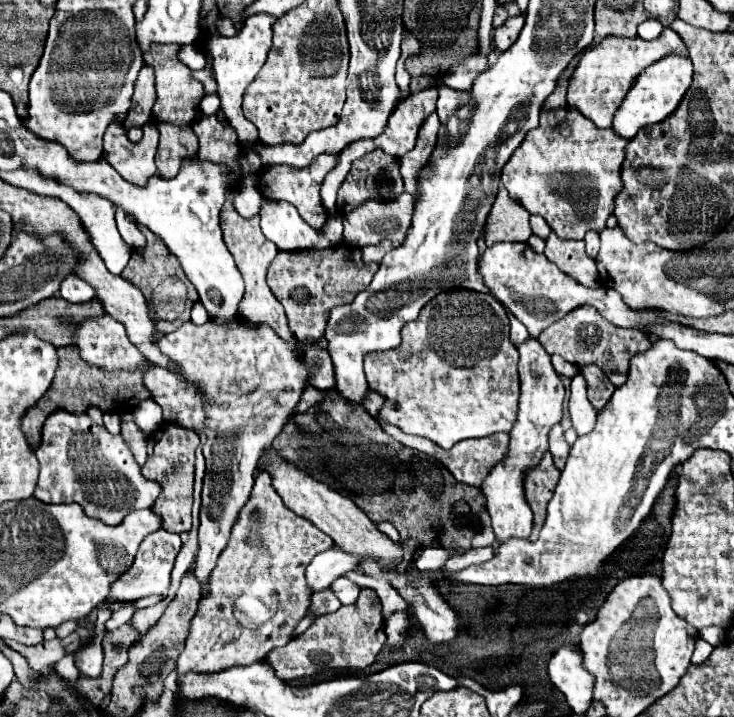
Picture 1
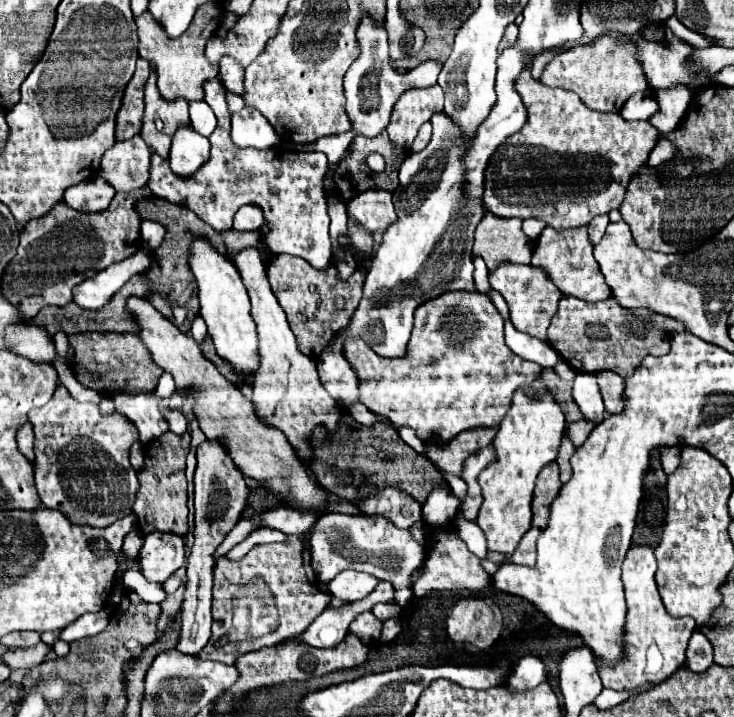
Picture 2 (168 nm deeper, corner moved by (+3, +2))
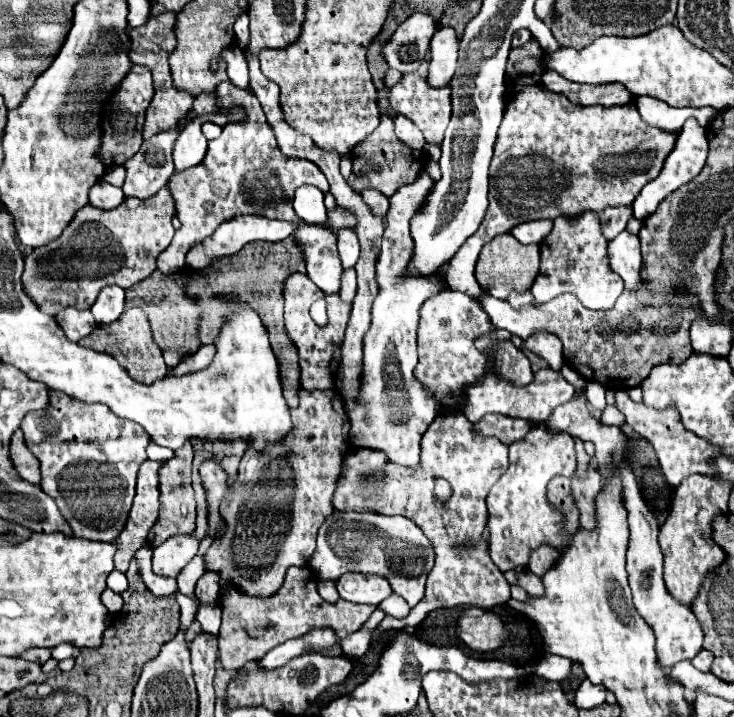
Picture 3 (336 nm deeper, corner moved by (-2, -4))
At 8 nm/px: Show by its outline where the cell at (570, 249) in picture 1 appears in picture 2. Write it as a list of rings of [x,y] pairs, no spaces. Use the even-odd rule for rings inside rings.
[[[546,226],[536,242],[532,254],[532,266],[542,268],[562,294],[570,294],[586,302],[600,302],[612,296],[612,290],[610,286],[606,286],[598,262],[592,256],[592,244],[588,240],[586,226],[568,228],[568,230],[556,230],[552,226]]]

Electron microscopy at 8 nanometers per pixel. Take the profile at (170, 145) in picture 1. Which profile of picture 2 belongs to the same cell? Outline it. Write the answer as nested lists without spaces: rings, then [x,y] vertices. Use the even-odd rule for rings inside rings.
[[[152,66],[150,78],[146,82],[144,90],[144,118],[142,118],[142,130],[140,136],[144,142],[162,158],[168,158],[170,142],[174,136],[174,130],[178,126],[188,124],[188,102],[184,98],[176,100],[164,100],[156,86],[156,70]]]

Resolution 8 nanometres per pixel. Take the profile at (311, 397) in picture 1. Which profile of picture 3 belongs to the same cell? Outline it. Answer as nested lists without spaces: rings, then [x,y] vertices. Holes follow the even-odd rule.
[[[299,386],[297,390],[297,398],[299,398],[299,406],[291,410],[291,422],[293,422],[293,428],[291,432],[281,440],[281,444],[267,444],[267,448],[263,448],[263,452],[251,448],[251,444],[247,446],[243,458],[241,458],[241,466],[239,466],[239,476],[237,480],[233,482],[231,486],[231,492],[223,498],[221,502],[221,514],[223,518],[227,520],[227,532],[217,538],[211,548],[207,550],[205,554],[205,564],[207,564],[207,570],[217,570],[221,574],[221,588],[225,588],[227,580],[233,580],[239,584],[239,588],[247,590],[247,594],[259,594],[261,596],[271,596],[271,592],[279,590],[279,586],[283,584],[283,578],[285,578],[285,570],[289,566],[305,566],[307,560],[311,558],[313,550],[315,550],[315,538],[317,538],[317,530],[319,526],[333,514],[333,504],[331,504],[331,498],[333,498],[333,492],[335,492],[335,482],[339,478],[339,472],[341,472],[341,462],[343,462],[343,456],[347,454],[347,448],[349,448],[349,430],[351,430],[351,422],[345,414],[345,404],[343,404],[343,398],[339,396],[339,392],[333,388],[333,390],[311,390],[307,392],[305,388]]]

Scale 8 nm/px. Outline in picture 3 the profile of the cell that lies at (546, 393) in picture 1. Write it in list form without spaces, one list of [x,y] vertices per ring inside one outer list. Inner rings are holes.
[[[531,424],[527,436],[509,446],[509,470],[499,478],[487,496],[491,532],[489,552],[501,572],[525,566],[529,552],[541,544],[555,544],[557,550],[569,544],[569,536],[559,536],[563,516],[557,508],[547,504],[547,482],[555,476],[571,476],[575,472],[573,438],[567,432],[551,432],[547,424]]]

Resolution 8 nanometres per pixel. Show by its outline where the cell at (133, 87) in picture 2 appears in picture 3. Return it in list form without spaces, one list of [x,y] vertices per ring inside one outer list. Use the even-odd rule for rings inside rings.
[[[133,66],[131,72],[125,76],[127,80],[121,82],[119,90],[115,92],[109,110],[117,112],[115,114],[115,124],[103,124],[103,146],[99,150],[99,156],[103,158],[105,166],[111,164],[123,164],[125,160],[129,160],[141,146],[141,130],[143,130],[143,116],[145,110],[153,98],[153,80],[151,80],[151,72],[147,66]]]

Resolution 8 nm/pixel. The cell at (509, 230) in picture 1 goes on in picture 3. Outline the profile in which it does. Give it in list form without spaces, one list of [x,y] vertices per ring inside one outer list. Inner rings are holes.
[[[499,234],[493,240],[489,240],[477,260],[477,280],[481,286],[489,288],[491,296],[505,300],[511,290],[529,290],[535,276],[539,272],[539,244],[523,246],[515,236],[511,234]]]

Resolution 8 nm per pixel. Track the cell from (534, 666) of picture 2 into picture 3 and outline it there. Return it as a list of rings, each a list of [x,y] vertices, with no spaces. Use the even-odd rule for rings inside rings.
[[[547,654],[535,668],[533,674],[543,678],[543,680],[551,680],[551,682],[561,682],[567,678],[567,674],[571,672],[571,664],[567,658],[559,658],[555,654]]]

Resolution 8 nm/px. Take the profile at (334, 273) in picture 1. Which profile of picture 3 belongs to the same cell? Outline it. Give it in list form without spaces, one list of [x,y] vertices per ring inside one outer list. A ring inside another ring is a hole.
[[[295,272],[287,276],[285,280],[285,328],[299,348],[299,366],[301,366],[301,384],[305,390],[315,388],[333,388],[335,386],[335,374],[339,368],[339,346],[341,346],[341,334],[347,328],[349,320],[349,306],[337,296],[337,294],[323,294],[323,300],[327,302],[327,316],[329,322],[325,326],[319,326],[309,316],[309,306],[319,300],[319,288],[309,280],[307,274]]]

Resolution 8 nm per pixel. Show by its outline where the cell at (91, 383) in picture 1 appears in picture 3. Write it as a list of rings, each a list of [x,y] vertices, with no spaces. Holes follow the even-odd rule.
[[[131,308],[125,310],[121,314],[119,320],[115,320],[113,324],[107,326],[97,326],[89,336],[85,336],[81,342],[81,346],[93,348],[93,350],[103,350],[115,358],[119,358],[119,364],[129,372],[129,376],[135,382],[145,382],[151,384],[163,376],[167,376],[167,364],[163,360],[161,350],[157,348],[157,344],[151,338],[151,328],[147,322],[147,316],[143,314],[143,310],[139,308]]]

